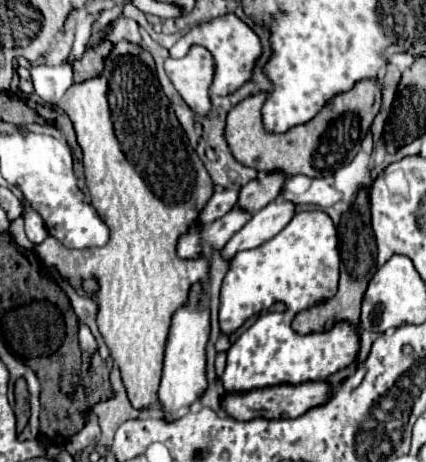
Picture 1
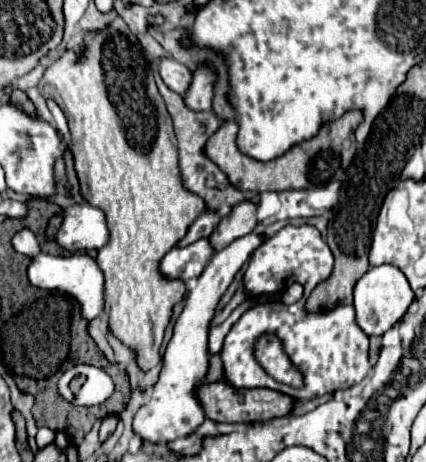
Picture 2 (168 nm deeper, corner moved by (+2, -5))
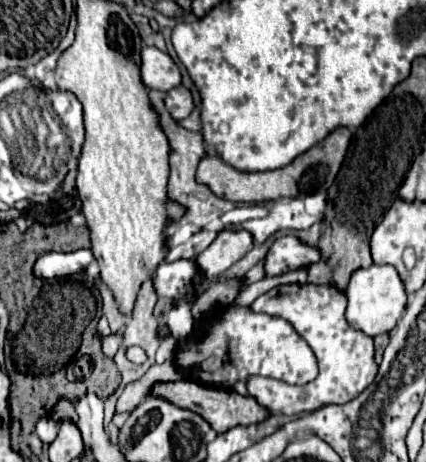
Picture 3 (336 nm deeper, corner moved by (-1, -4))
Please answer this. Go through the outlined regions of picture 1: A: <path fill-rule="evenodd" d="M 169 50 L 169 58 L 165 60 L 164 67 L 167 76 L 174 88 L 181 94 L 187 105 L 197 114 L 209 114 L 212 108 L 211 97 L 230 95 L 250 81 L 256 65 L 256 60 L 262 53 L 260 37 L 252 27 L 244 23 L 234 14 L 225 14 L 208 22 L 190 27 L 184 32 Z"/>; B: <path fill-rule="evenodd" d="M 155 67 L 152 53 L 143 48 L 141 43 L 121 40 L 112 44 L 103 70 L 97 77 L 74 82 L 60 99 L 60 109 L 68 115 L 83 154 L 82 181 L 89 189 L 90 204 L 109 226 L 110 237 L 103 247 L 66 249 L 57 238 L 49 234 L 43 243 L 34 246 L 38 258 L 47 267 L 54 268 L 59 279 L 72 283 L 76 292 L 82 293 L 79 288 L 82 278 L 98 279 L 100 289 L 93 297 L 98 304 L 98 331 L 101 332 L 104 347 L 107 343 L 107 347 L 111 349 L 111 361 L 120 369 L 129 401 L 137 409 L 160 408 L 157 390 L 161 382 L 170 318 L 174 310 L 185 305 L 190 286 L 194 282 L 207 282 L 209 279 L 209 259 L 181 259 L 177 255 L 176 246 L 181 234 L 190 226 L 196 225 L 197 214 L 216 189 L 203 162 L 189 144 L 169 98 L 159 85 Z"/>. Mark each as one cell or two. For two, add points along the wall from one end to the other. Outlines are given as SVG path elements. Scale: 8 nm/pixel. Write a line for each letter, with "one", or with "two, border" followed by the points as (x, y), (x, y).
A: two, border (170, 56), (181, 57), (194, 45), (203, 47), (213, 62), (208, 87), (211, 96)
B: one

